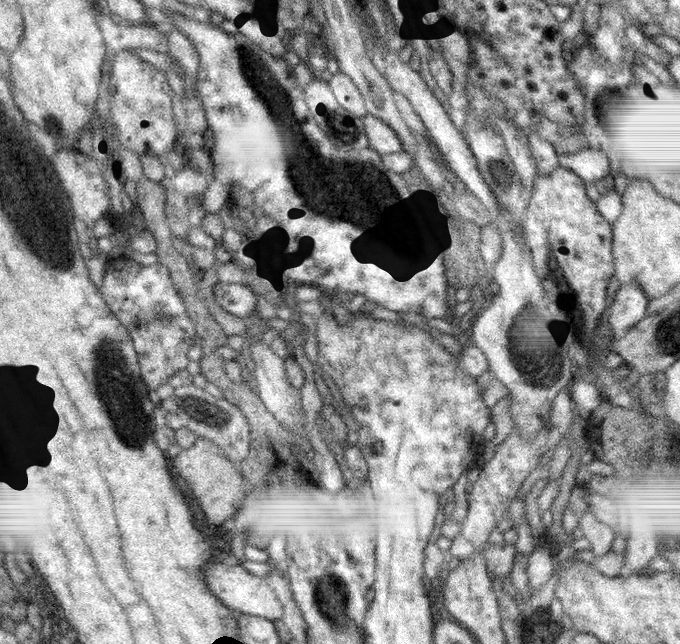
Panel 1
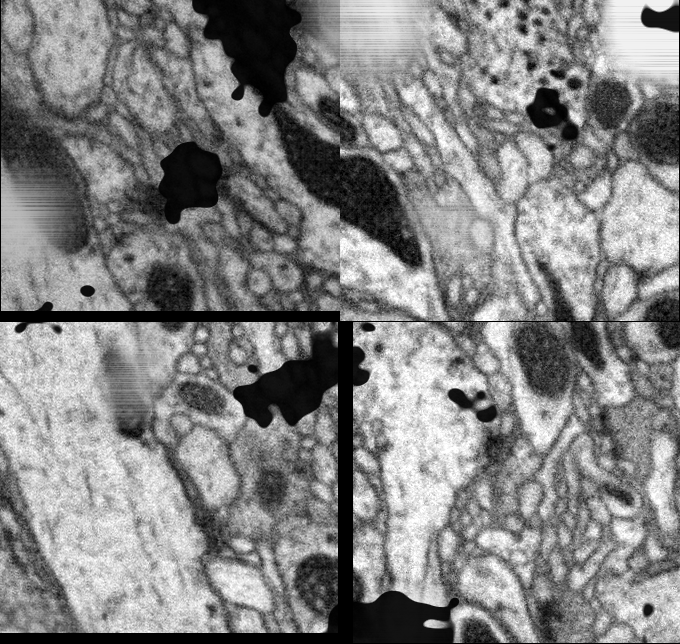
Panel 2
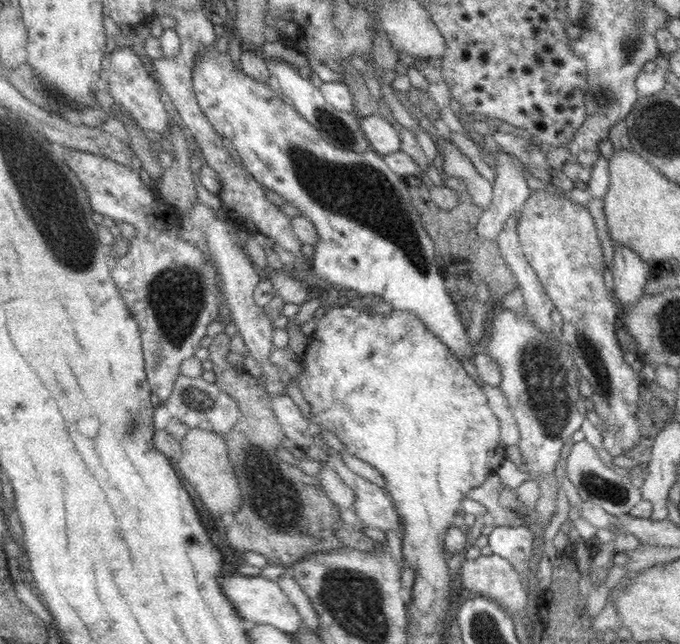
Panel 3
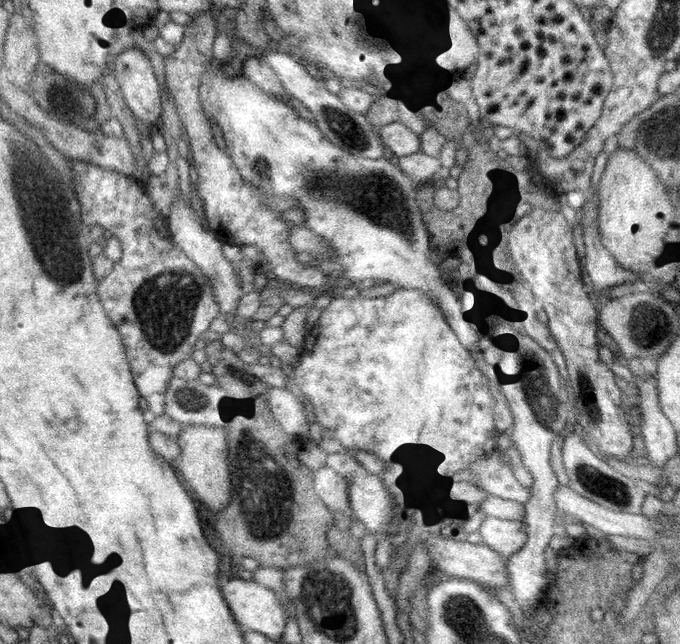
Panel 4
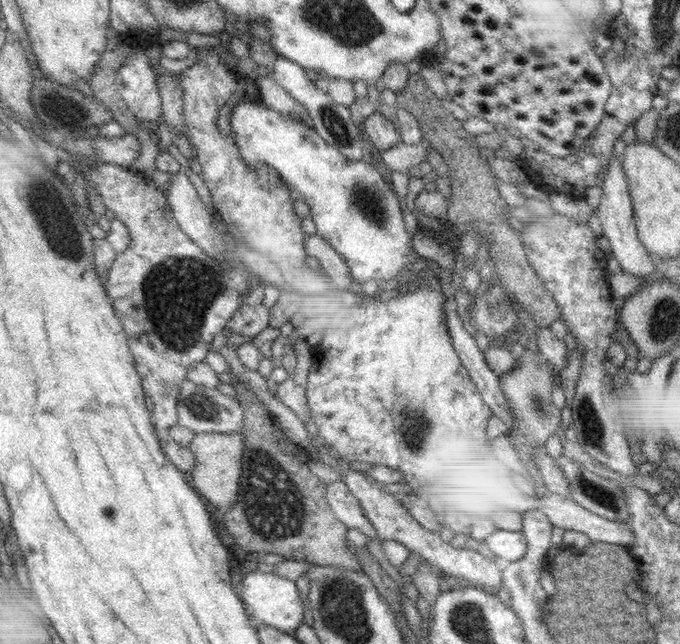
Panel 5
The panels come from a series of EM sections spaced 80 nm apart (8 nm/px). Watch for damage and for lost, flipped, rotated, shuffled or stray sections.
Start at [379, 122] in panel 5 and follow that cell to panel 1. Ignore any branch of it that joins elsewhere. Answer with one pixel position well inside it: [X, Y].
[381, 140]

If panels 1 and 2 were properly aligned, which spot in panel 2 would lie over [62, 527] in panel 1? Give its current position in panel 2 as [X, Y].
[69, 514]

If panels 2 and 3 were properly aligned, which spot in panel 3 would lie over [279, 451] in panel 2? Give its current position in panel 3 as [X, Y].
[278, 461]

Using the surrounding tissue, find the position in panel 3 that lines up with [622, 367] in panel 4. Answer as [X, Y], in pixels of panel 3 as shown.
[646, 370]

